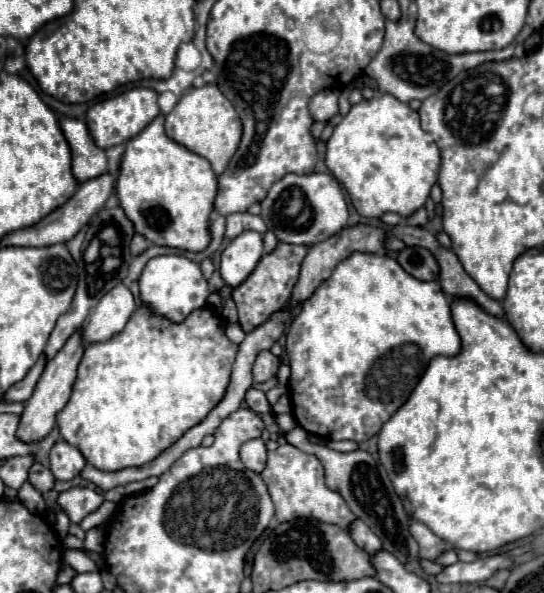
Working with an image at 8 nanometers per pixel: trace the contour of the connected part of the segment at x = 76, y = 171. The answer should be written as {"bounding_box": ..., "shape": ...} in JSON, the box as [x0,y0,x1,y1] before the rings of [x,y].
{"bounding_box":[59,116,107,182],"shape":[[[61,116],[59,126],[69,142],[71,156],[73,156],[73,176],[79,182],[85,182],[89,178],[95,178],[99,174],[107,172],[105,150],[101,150],[93,142],[89,130],[85,130],[85,126],[87,126],[85,120]]]}

